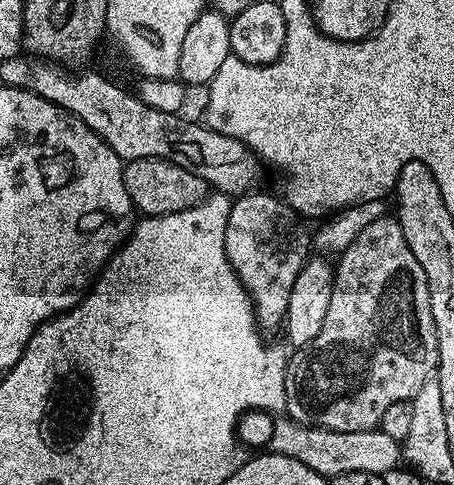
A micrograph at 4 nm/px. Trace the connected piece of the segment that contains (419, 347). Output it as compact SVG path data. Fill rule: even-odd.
M383 217L372 221L372 225L356 233L356 237L346 246L346 250L337 256L334 267L334 288L332 289L332 301L328 305L328 313L324 316L324 325L320 333L304 348L295 350L289 356L286 365L286 390L285 414L295 419L297 423L306 423L309 427L320 429L332 429L340 433L360 433L361 431L373 431L379 426L388 413L388 405L396 405L396 401L413 400L414 394L432 378L438 369L438 342L436 341L436 321L432 317L432 305L430 304L430 282L426 279L424 269L420 261L416 261L414 251L408 249L406 235L400 229L397 218Z

